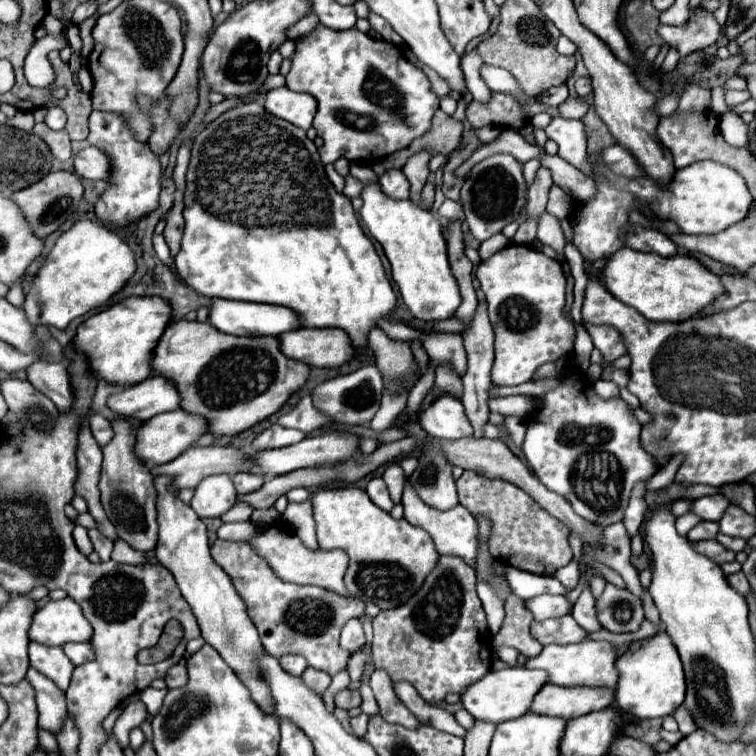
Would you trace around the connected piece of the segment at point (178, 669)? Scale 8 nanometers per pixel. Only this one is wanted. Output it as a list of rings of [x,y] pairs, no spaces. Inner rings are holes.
[[[176,664],[168,670],[166,674],[166,684],[168,684],[168,690],[174,690],[174,688],[184,688],[184,684],[188,684],[188,674],[186,674],[186,668]]]

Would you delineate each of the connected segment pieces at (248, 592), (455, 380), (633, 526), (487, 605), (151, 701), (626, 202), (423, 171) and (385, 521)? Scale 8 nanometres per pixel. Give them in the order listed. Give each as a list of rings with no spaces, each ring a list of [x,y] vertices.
[[[216,540],[210,552],[214,562],[232,578],[236,592],[248,606],[250,620],[258,628],[262,646],[270,656],[280,658],[284,654],[300,654],[308,660],[308,666],[324,670],[330,676],[346,668],[350,652],[340,648],[338,638],[342,626],[350,618],[364,614],[364,604],[360,600],[350,600],[318,586],[298,586],[280,580],[248,542]]]
[[[448,366],[436,368],[434,388],[438,390],[438,394],[454,394],[456,398],[462,396],[462,380]]]
[[[644,482],[636,484],[630,496],[630,504],[624,510],[624,520],[622,524],[628,528],[628,536],[634,538],[640,532],[640,526],[644,522],[644,514],[646,514],[646,502],[642,500],[644,496]]]
[[[478,580],[476,590],[488,618],[488,628],[492,630],[492,634],[496,634],[504,620],[504,600],[500,600],[500,596],[496,596],[496,590],[492,590],[492,586],[484,580]]]
[[[148,687],[140,692],[140,700],[146,705],[150,716],[156,716],[156,714],[160,712],[160,708],[162,708],[162,700],[164,700],[166,694],[168,694],[166,688],[159,690]]]
[[[600,152],[588,154],[588,164],[592,168],[590,178],[596,182],[596,194],[590,200],[580,202],[576,210],[576,232],[572,234],[570,242],[580,250],[584,260],[590,262],[592,258],[606,258],[626,244],[624,232],[630,224],[628,214],[630,210],[638,210],[640,204],[654,212],[658,218],[676,222],[684,234],[710,236],[740,222],[752,202],[752,196],[738,172],[712,160],[694,162],[682,170],[676,170],[668,184],[662,184],[648,176],[616,176],[616,172],[604,164]]]
[[[420,152],[416,156],[412,156],[408,160],[408,164],[402,168],[404,176],[408,178],[410,182],[410,194],[412,196],[418,196],[426,184],[426,178],[428,178],[428,160],[430,160],[430,152]]]
[[[352,486],[338,490],[322,488],[312,496],[312,504],[320,548],[342,548],[350,558],[344,584],[352,596],[370,600],[380,610],[396,608],[408,602],[422,588],[432,568],[436,568],[440,556],[432,538],[404,518],[396,520],[376,508],[364,490]]]

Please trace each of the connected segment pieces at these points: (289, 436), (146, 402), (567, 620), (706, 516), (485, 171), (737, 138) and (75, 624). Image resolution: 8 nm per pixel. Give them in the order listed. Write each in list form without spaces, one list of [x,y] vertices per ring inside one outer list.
[[[274,424],[270,428],[266,428],[254,442],[252,448],[254,450],[264,450],[264,448],[284,448],[290,444],[296,444],[300,440],[304,440],[306,434],[294,428],[284,428],[280,424]]]
[[[150,376],[122,392],[114,392],[106,406],[120,418],[136,418],[144,422],[156,414],[180,408],[180,394],[166,378]]]
[[[564,616],[558,620],[544,620],[544,622],[532,622],[532,636],[540,644],[574,644],[584,640],[588,634],[582,626],[576,624],[572,616]]]
[[[714,494],[714,496],[704,496],[694,500],[692,504],[692,512],[698,514],[702,520],[712,520],[718,522],[720,516],[726,512],[726,508],[730,506],[730,500],[722,494]]]
[[[494,154],[486,160],[478,162],[468,178],[464,180],[464,186],[460,190],[460,204],[466,214],[466,222],[470,226],[470,232],[476,240],[488,240],[490,236],[502,232],[506,224],[520,218],[522,206],[526,204],[526,180],[522,174],[524,164],[518,162],[510,154]]]
[[[726,114],[720,122],[720,132],[724,136],[724,140],[732,146],[746,146],[746,132],[748,126],[744,124],[744,120],[736,114]]]
[[[50,600],[40,608],[28,630],[30,640],[46,646],[64,646],[66,642],[90,642],[92,626],[84,618],[82,608],[72,600]]]

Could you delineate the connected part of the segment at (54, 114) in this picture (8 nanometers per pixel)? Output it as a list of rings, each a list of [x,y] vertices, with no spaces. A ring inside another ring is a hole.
[[[52,108],[52,110],[48,112],[48,116],[46,116],[44,122],[46,122],[48,128],[52,128],[52,130],[62,130],[64,124],[66,124],[66,114],[64,114],[62,108]]]

